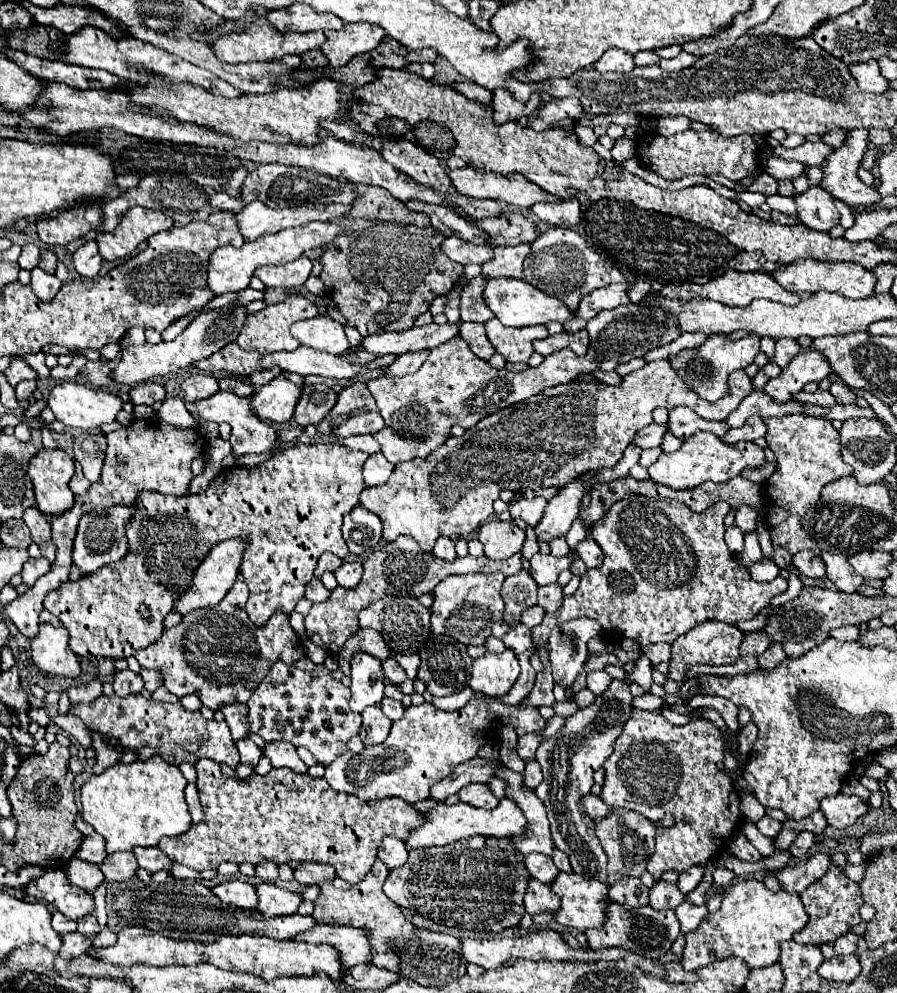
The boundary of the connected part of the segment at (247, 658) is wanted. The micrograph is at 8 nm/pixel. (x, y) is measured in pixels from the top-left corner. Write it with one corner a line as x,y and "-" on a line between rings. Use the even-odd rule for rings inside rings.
242,578
234,582
224,600
216,606
198,608
182,616
176,628
164,630
156,644
142,648
134,654
142,668
158,670
164,678
164,686
176,694
196,694
204,706
218,710
220,704
246,704
260,680
270,672
272,664
282,660
292,666
304,658
300,638
292,632
288,616
274,614
266,626
258,628
248,620
244,610
248,600
248,588

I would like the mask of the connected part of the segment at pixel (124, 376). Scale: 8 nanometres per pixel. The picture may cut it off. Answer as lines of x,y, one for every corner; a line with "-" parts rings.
234,306
234,308
220,308
220,310
210,310
210,312
200,312
194,322
172,342
160,342
160,344
138,344
138,346
124,346
120,350
120,362
116,368
112,368
110,378
118,384
128,384
136,386
142,382
148,382
152,378
166,376
170,372
176,372
180,368
192,366
194,362
208,358
210,354
222,350
226,344
234,342
244,320
248,318
248,312
244,306

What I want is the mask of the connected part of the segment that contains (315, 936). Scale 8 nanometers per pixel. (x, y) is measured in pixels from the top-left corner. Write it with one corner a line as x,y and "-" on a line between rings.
316,926
308,932
300,932
300,936
294,936
296,942
308,942
308,944
330,944
340,952
340,962
344,968
344,974
356,966
356,964
368,964
372,958
372,946
368,940
368,932
362,928
352,926

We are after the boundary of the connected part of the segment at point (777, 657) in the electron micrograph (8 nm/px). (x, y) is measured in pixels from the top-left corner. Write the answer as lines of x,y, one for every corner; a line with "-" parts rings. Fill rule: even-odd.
770,644
770,648
758,658
758,662
760,662
760,668
772,670
774,664
780,664
784,658
786,658
784,648
780,648
780,644

